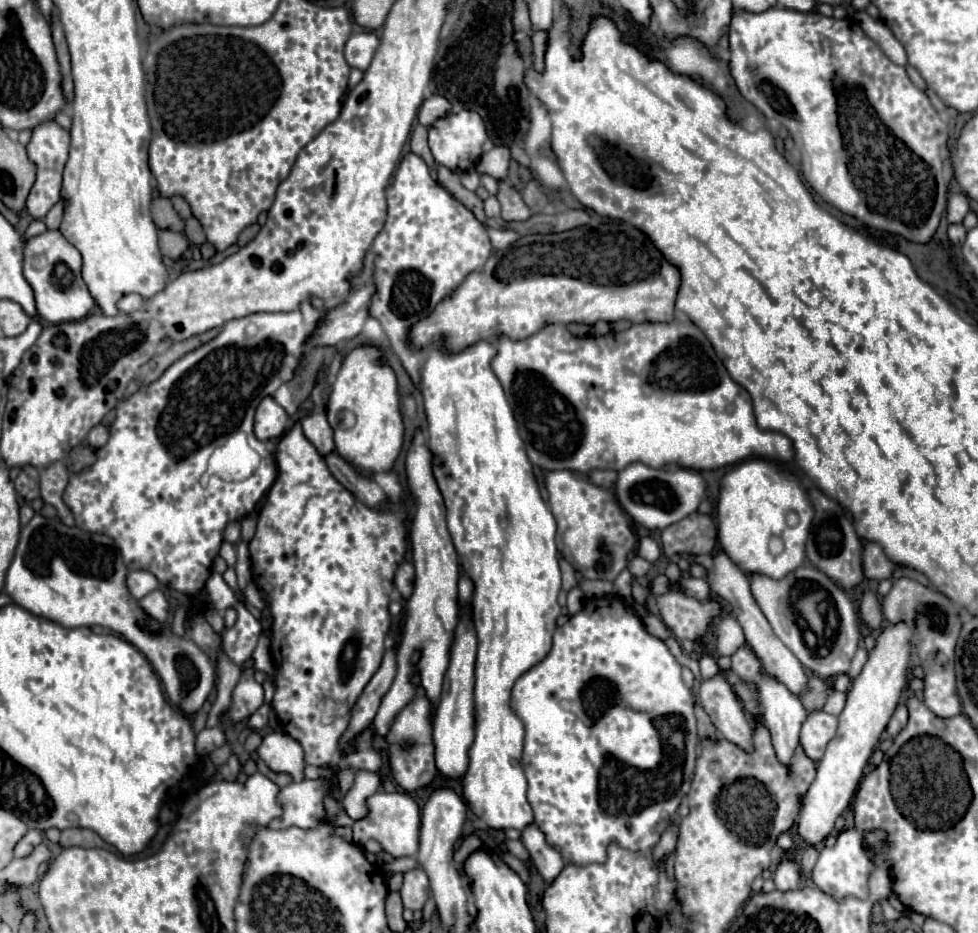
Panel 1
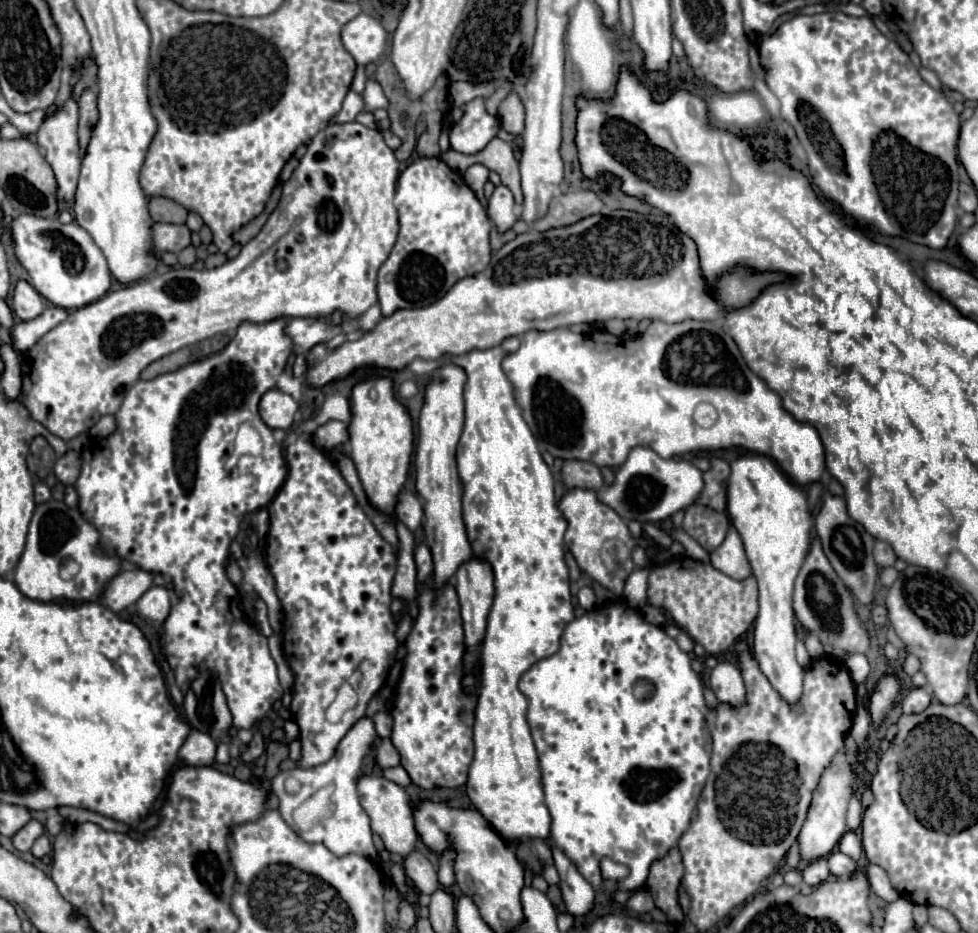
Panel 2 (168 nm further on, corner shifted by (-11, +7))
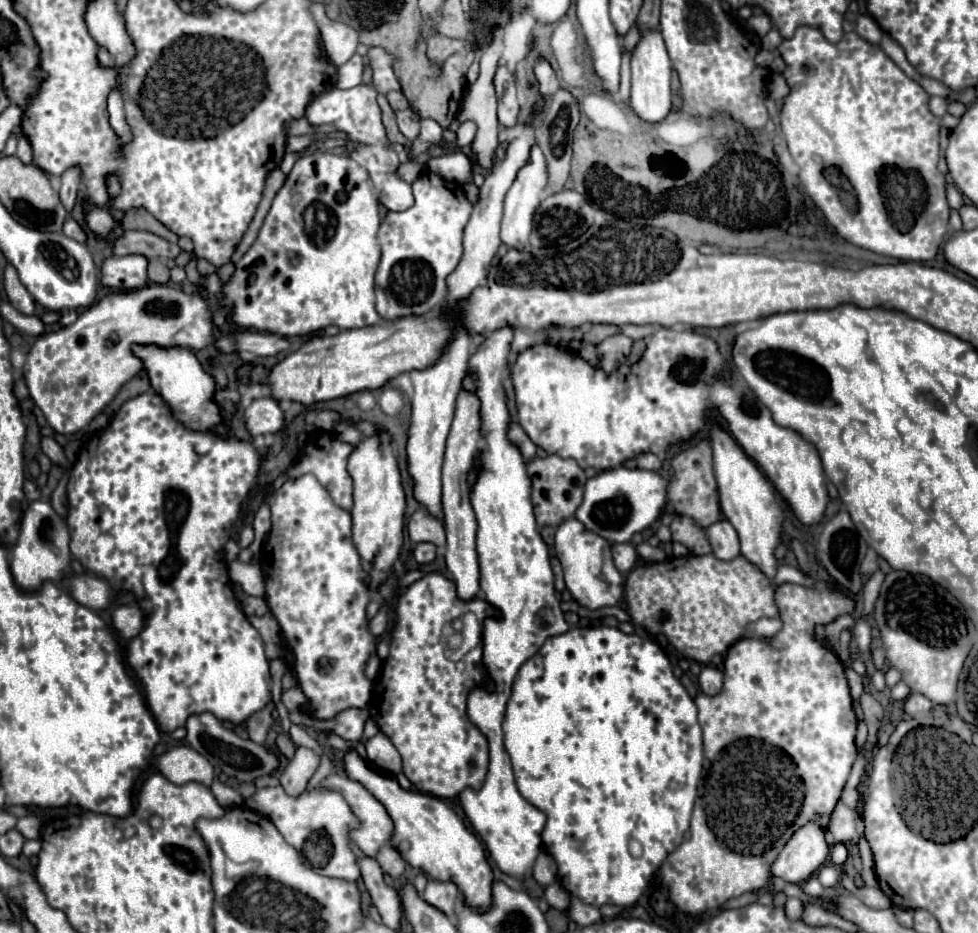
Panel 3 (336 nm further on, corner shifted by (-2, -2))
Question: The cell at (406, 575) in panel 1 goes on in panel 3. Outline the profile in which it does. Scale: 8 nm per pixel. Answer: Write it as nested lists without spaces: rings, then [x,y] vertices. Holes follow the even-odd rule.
[[[417,543],[415,551],[413,551],[413,557],[419,565],[425,565],[425,563],[431,563],[437,555],[437,547],[433,543]]]

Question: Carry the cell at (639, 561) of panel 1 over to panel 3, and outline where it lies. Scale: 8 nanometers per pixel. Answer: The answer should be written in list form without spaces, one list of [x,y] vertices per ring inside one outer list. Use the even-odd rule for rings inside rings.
[[[615,543],[611,547],[611,555],[619,573],[629,573],[637,561],[637,553],[631,543]]]

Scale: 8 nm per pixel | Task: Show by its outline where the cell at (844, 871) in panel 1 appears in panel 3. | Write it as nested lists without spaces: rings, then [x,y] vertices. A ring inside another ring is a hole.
[[[825,865],[819,871],[819,881],[823,887],[835,887],[839,883],[839,871],[833,865]]]

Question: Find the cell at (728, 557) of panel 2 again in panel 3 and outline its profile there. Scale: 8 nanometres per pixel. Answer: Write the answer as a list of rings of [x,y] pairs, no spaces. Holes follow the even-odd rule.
[[[727,519],[705,527],[705,535],[713,547],[713,555],[723,561],[731,561],[739,555],[739,535]]]

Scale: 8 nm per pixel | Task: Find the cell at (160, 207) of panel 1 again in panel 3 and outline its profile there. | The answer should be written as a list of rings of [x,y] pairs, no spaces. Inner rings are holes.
[[[129,209],[125,211],[125,217],[121,219],[119,223],[123,229],[141,229],[141,231],[149,231],[149,233],[155,233],[171,243],[177,243],[177,235],[171,233],[165,225],[161,225],[153,215],[149,215],[149,211],[145,209]]]

